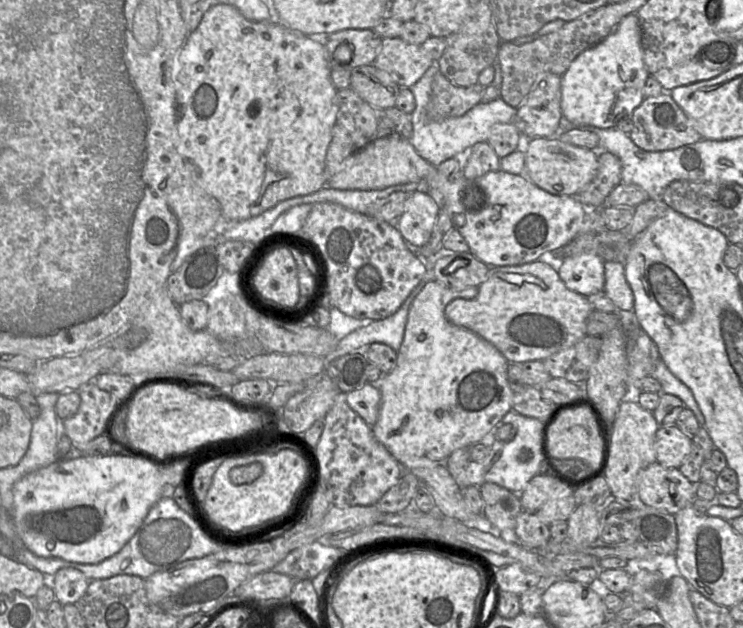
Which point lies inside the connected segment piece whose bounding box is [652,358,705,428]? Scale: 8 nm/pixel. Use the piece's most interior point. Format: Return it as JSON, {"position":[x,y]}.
{"position":[670,384]}

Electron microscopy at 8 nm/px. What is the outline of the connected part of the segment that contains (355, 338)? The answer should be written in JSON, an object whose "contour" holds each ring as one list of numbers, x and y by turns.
{"contour":[[438,251,427,257,426,272,423,278,393,315,380,320,371,320,367,325,349,333,338,342,336,348,324,358,325,361,333,361,345,354,362,351,366,346,372,343,386,344,398,352,403,342,410,306,426,283,435,280,434,266,438,258,444,252,445,251]]}

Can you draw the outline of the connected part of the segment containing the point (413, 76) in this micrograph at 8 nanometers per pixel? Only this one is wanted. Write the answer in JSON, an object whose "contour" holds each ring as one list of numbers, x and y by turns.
{"contour":[[384,38,373,64,387,72,400,87,410,88,434,63,420,46,400,38]]}

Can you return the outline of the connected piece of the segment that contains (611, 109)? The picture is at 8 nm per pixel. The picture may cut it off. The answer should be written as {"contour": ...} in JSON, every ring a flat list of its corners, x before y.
{"contour":[[637,13,628,14,605,39,580,53,561,76,561,114,574,128,613,128,621,119,631,118,632,112,642,103,648,76,642,58]]}

